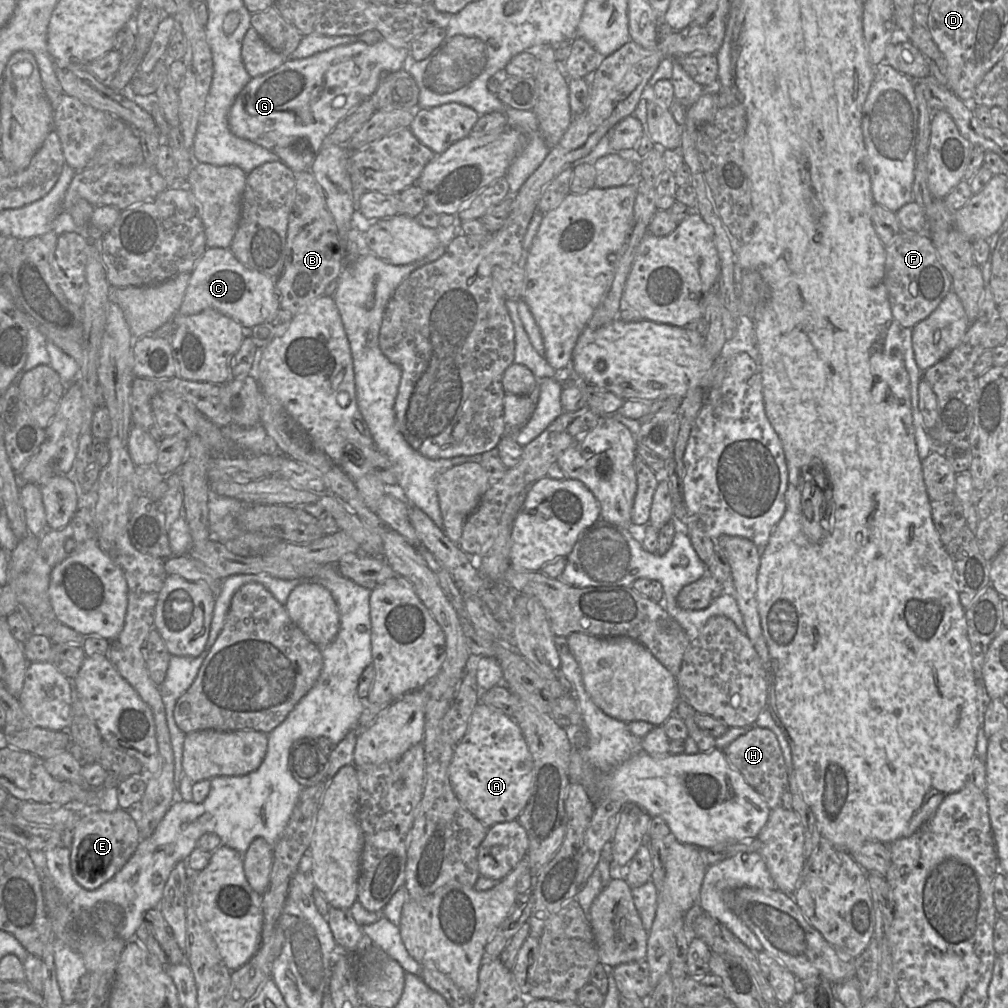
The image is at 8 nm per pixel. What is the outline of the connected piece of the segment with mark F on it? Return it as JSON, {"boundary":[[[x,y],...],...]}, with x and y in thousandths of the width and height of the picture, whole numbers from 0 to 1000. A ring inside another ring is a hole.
{"boundary":[[[894,229],[878,244],[878,283],[885,313],[897,325],[920,315],[944,288],[944,275],[933,260],[920,230]]]}

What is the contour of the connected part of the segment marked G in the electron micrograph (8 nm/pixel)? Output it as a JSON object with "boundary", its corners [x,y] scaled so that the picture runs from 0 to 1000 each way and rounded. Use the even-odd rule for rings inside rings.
{"boundary":[[[383,40],[371,45],[353,42],[328,48],[302,59],[283,59],[274,68],[249,77],[233,98],[227,112],[229,131],[273,152],[291,171],[308,169],[322,136],[354,104],[367,97],[380,74],[399,69],[406,55],[405,47],[391,47]]]}

